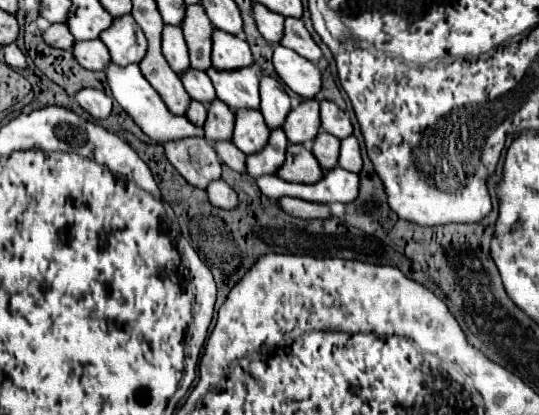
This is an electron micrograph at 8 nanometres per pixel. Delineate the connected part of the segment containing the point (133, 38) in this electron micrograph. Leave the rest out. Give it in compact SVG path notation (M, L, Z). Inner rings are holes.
M132 16L114 18L112 28L104 30L100 40L108 46L112 62L116 64L140 62L146 54L146 38Z

